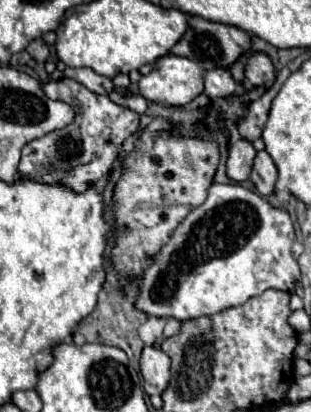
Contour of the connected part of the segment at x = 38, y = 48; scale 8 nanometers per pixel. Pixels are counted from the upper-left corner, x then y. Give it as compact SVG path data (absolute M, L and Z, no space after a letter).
M35 39L33 43L29 43L27 53L29 53L35 61L45 63L45 61L47 61L47 57L49 57L49 47L45 45L45 41L43 41L43 39Z

